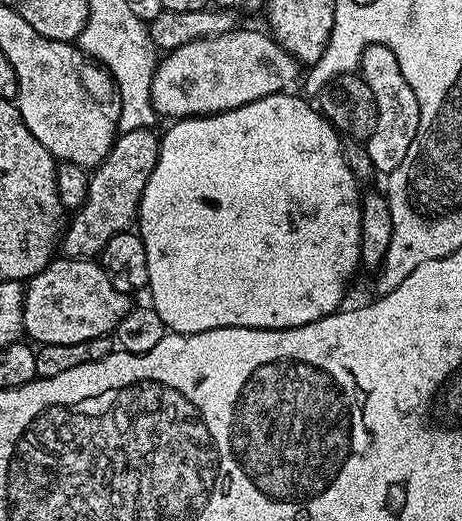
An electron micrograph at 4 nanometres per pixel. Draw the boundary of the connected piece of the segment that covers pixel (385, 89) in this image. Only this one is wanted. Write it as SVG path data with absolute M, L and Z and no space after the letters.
M366 46L361 53L359 73L367 88L371 88L377 105L375 132L371 132L363 144L363 150L381 176L388 176L395 168L399 168L399 164L403 164L407 148L411 148L419 132L419 100L415 100L415 92L411 84L407 84L407 76L403 76L403 68L399 68L399 60L395 60L395 52L391 52L391 48Z

